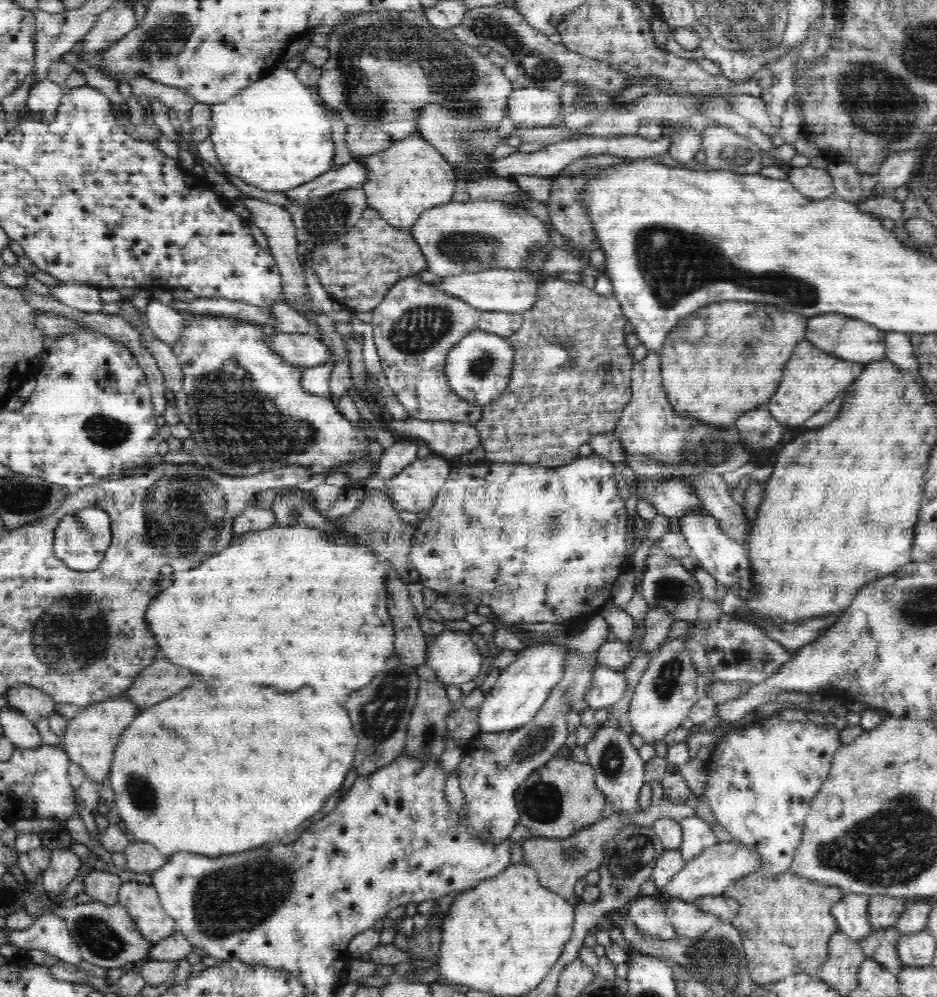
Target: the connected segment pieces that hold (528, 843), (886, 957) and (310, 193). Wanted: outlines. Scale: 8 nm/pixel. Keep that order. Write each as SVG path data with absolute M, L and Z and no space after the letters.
M665 794L659 805L650 806L648 809L634 811L631 813L618 814L612 813L608 817L604 817L596 821L592 826L584 828L572 836L566 838L544 838L533 837L527 839L523 844L523 860L522 862L530 865L538 875L538 880L541 885L544 885L548 890L556 892L564 900L568 901L574 907L582 903L581 899L576 899L574 896L574 886L580 878L584 878L590 870L597 870L597 866L603 857L603 846L612 840L613 836L618 834L624 826L630 824L639 824L640 826L651 826L653 822L661 818L671 818L679 821L687 816L696 815L696 796L692 796L684 804L672 804L665 797Z
M894 926L873 930L870 936L858 939L857 942L866 958L878 962L897 976L904 967L896 952L900 936L900 931Z
M355 159L354 162L343 164L310 182L284 191L284 195L288 199L292 199L292 201L311 201L330 193L336 193L336 190L360 188L364 186L366 178L368 178L366 165L362 161Z

